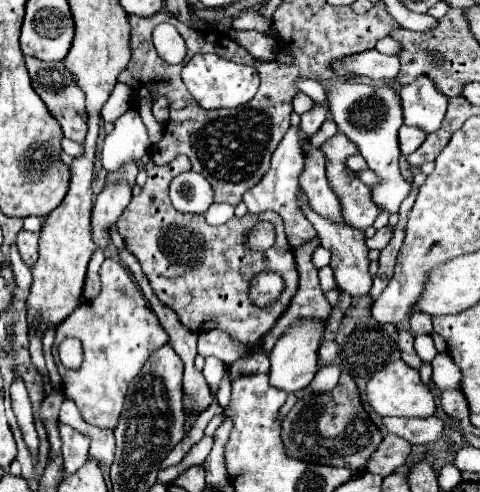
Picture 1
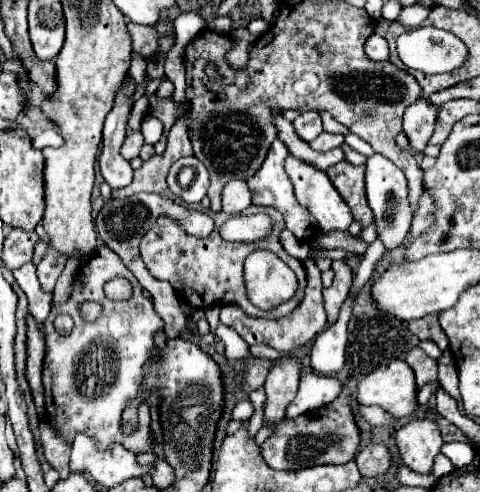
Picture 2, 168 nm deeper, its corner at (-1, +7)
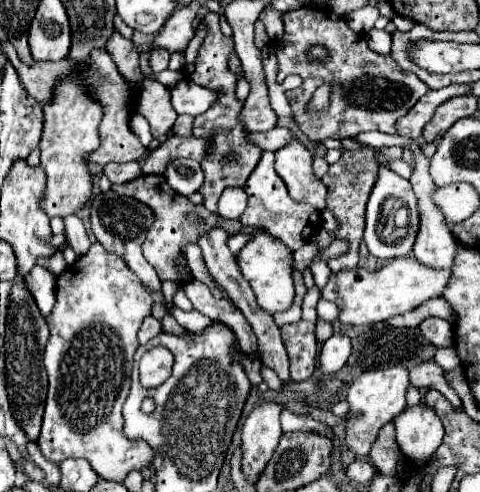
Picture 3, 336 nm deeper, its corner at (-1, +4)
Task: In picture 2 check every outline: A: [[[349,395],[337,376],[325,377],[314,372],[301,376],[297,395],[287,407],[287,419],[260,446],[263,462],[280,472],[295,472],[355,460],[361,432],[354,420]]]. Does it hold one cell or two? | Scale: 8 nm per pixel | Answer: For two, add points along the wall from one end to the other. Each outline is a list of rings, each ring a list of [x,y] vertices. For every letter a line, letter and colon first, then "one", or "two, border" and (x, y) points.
A: two, border (343, 388), (334, 400), (324, 406), (287, 419)

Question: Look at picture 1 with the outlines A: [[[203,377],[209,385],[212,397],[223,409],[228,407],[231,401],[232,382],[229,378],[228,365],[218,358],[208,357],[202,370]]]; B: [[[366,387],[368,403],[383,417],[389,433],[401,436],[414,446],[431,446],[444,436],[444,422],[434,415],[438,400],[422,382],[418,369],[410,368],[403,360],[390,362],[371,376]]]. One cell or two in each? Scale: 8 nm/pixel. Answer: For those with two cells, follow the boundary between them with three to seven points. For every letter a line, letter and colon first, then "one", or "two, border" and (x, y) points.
A: two, border (227, 368), (218, 383), (216, 397)
B: two, border (433, 415), (426, 417), (383, 417)

